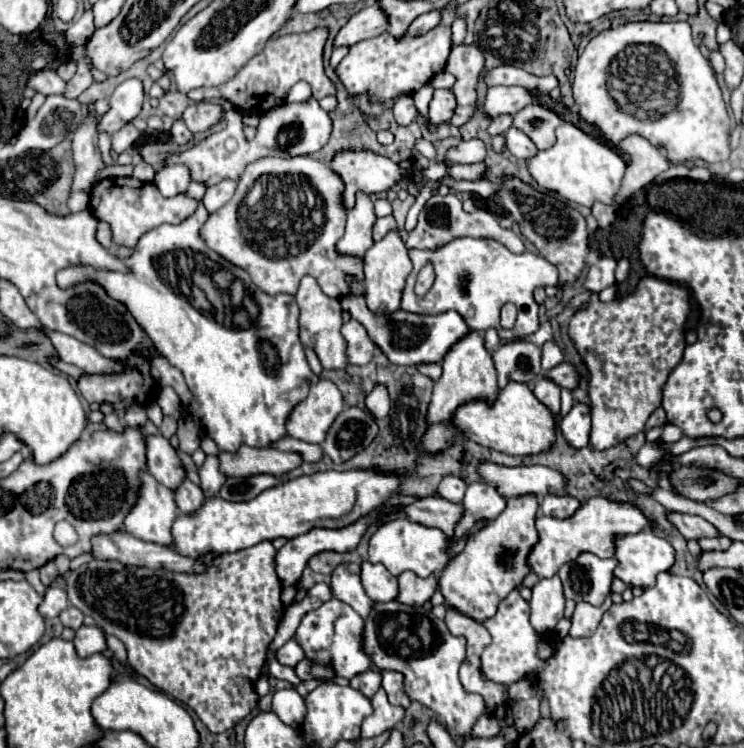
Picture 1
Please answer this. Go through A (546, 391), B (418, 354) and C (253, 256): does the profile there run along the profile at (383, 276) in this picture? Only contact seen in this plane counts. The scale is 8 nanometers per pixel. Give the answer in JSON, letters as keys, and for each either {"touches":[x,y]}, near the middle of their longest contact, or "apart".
{"A":"apart","B":{"touches":[376,313]},"C":{"touches":[363,270]}}

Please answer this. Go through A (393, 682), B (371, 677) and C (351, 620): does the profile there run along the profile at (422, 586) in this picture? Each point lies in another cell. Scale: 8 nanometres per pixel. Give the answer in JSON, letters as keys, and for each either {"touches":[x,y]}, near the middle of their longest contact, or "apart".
{"A":"apart","B":"apart","C":"apart"}

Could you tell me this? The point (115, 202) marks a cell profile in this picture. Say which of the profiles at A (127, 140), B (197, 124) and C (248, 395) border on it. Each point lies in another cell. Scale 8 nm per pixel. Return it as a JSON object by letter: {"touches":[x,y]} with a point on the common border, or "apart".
{"A":"apart","B":"apart","C":{"touches":[166,223]}}

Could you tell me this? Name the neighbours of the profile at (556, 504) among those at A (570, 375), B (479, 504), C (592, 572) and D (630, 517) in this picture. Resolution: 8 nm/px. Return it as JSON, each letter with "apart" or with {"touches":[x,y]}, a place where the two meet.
{"A":"apart","B":"apart","C":"apart","D":{"touches":[560,517]}}

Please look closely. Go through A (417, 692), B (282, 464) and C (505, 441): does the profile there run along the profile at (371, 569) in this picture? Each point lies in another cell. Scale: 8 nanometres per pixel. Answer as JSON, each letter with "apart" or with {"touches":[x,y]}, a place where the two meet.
{"A":{"touches":[384,601]},"B":"apart","C":"apart"}

